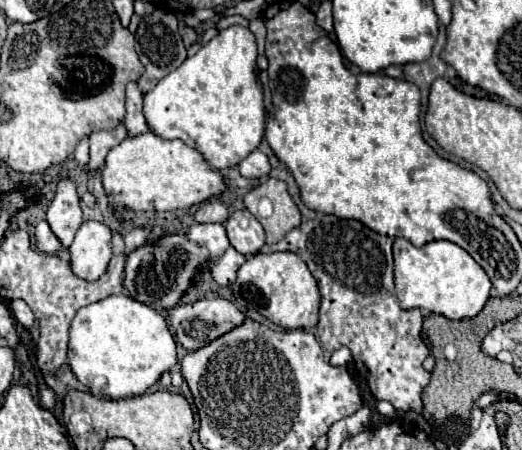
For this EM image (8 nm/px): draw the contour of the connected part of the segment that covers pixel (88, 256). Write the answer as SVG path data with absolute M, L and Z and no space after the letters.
M87 221L79 227L71 247L71 271L79 279L99 279L111 259L111 229L99 221Z

